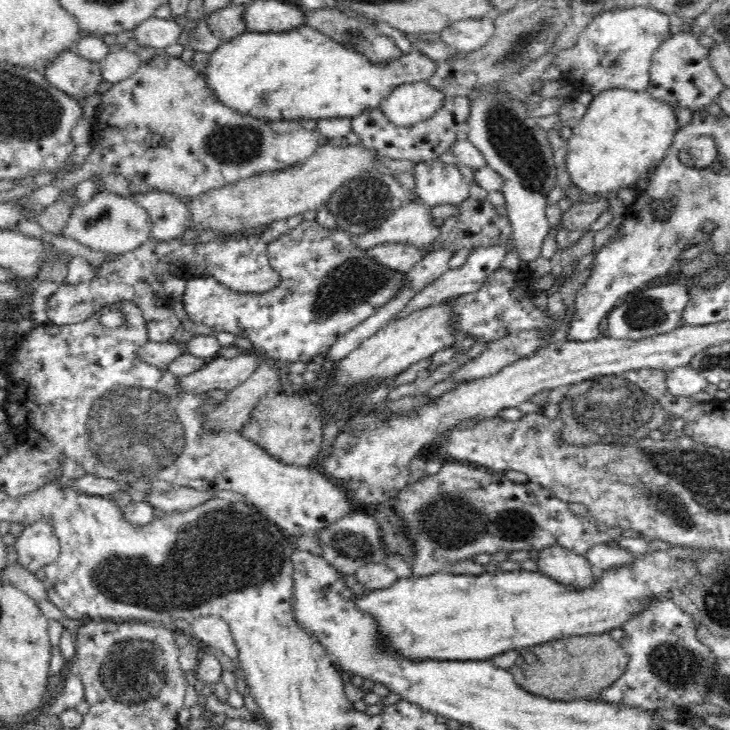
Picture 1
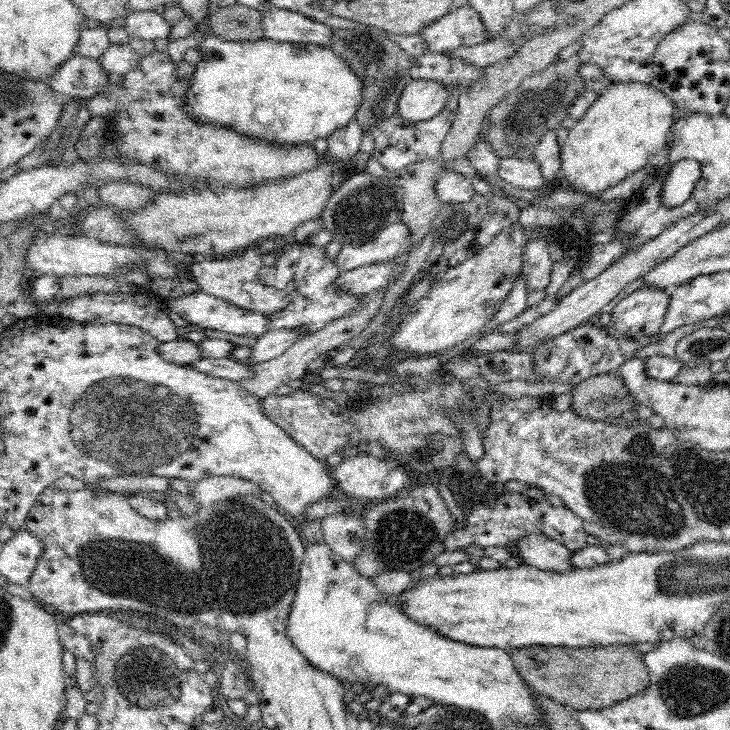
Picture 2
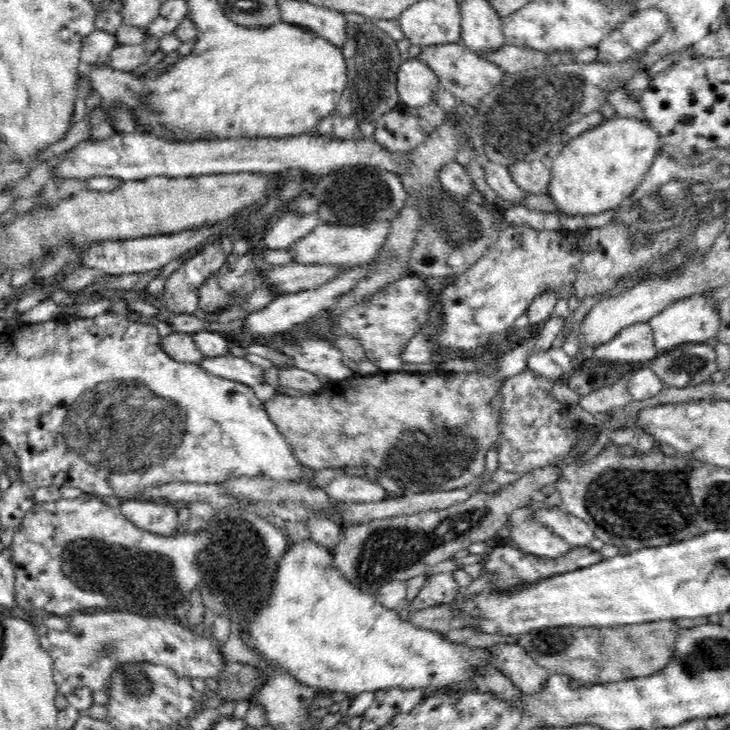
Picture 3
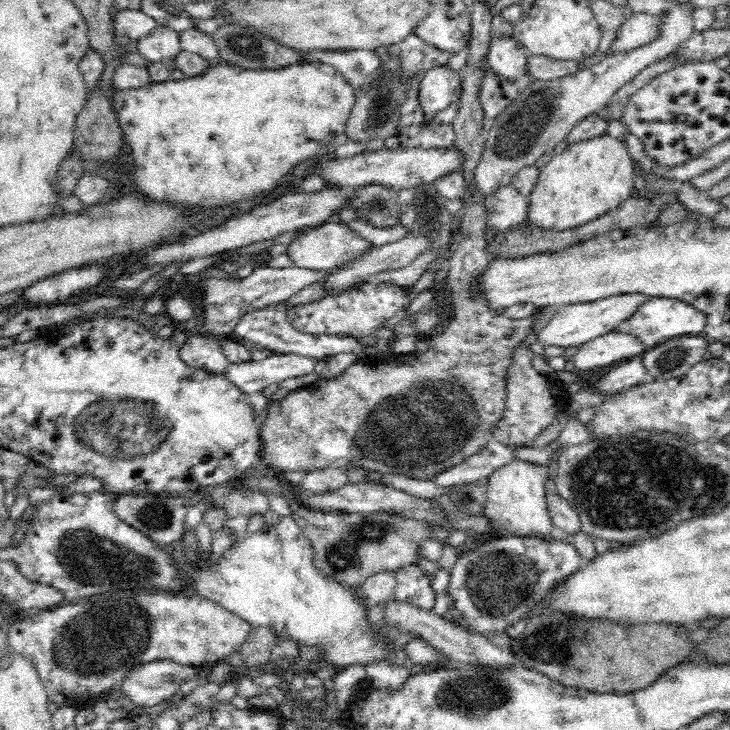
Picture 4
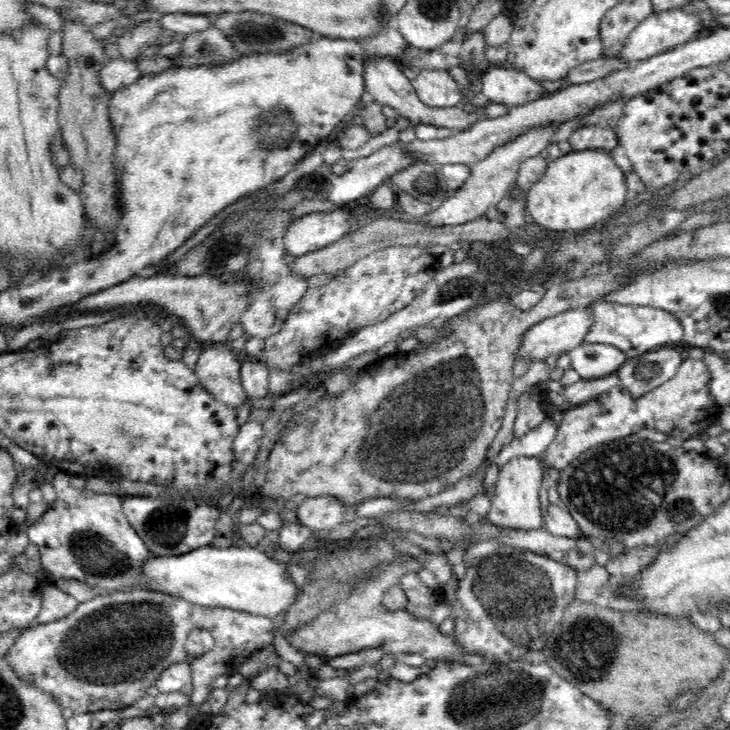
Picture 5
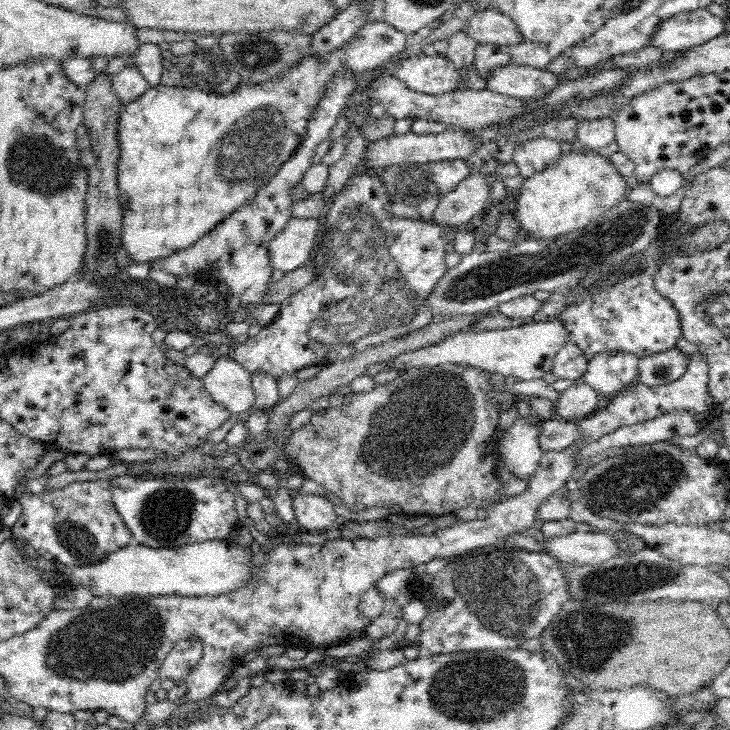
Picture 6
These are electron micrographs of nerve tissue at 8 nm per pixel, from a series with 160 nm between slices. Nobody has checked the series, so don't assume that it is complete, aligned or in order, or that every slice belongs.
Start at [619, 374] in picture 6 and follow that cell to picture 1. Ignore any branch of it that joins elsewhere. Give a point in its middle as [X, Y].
[647, 314]

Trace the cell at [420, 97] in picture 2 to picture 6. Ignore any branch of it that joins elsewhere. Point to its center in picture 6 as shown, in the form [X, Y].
[433, 75]

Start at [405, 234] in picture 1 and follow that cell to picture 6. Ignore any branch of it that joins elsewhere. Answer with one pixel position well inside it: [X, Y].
[293, 248]

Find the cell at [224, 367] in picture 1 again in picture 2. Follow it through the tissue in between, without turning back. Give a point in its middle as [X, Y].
[271, 345]

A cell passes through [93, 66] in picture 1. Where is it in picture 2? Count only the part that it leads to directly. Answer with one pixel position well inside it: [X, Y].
[82, 77]

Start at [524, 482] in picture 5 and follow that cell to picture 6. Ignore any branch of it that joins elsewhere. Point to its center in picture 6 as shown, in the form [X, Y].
[520, 449]

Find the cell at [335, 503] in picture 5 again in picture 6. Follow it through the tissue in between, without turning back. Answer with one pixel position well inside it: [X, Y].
[315, 513]

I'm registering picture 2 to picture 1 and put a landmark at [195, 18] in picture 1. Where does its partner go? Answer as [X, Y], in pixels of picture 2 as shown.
[196, 16]

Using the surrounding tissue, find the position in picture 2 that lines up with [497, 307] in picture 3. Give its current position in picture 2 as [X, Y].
[485, 296]

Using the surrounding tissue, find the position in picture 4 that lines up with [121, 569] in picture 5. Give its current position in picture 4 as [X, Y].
[107, 565]

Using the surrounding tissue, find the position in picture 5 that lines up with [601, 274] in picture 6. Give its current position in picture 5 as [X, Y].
[597, 278]

